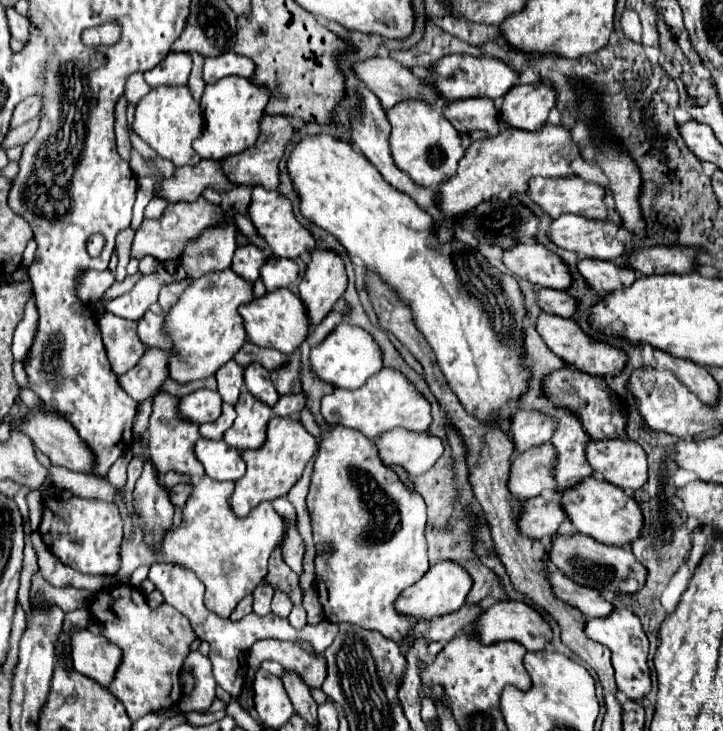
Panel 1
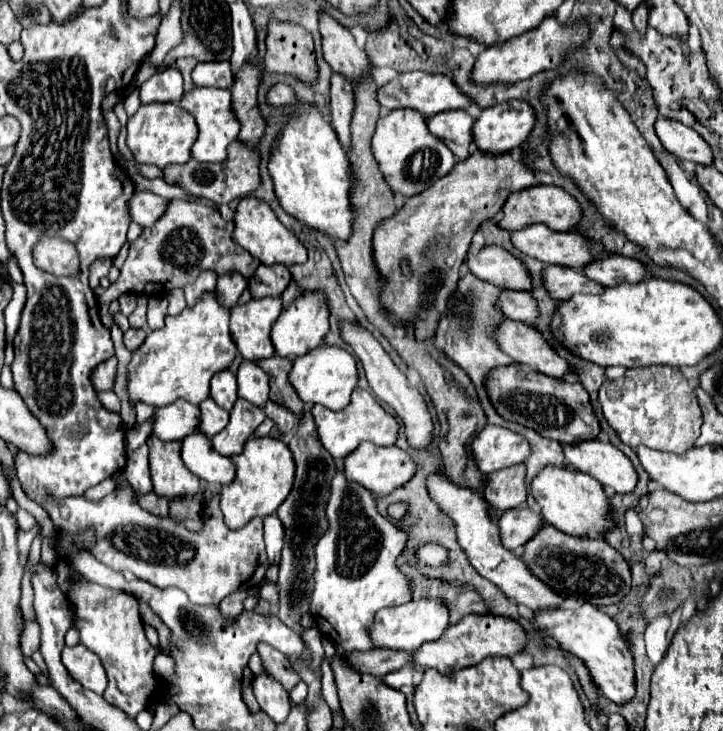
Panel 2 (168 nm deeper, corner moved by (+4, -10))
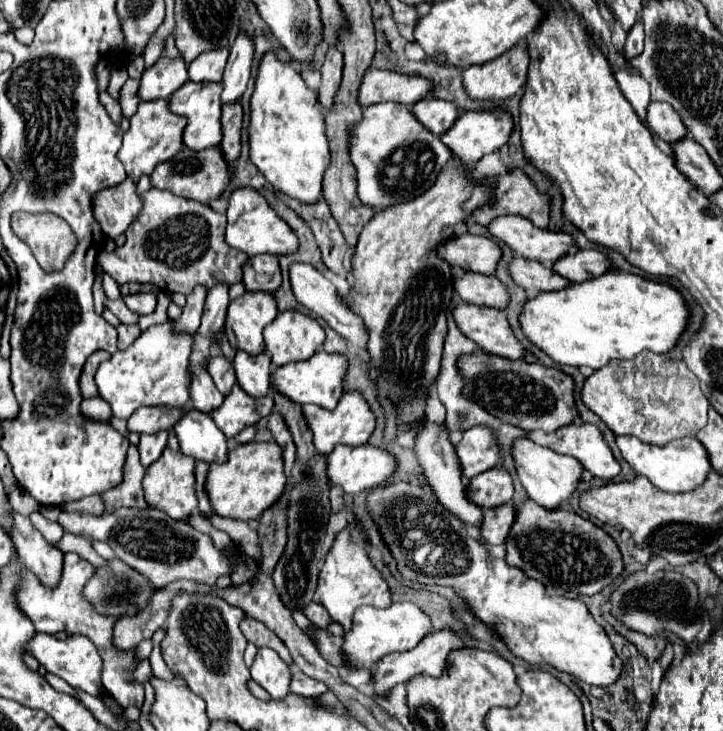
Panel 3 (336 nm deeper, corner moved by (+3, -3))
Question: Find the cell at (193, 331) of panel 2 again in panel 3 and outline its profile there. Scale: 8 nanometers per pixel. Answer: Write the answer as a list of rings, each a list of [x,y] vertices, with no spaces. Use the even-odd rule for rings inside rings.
[[[173,321],[149,327],[125,351],[117,351],[97,369],[99,395],[111,403],[113,415],[129,419],[143,405],[185,407],[189,403],[189,373],[195,333],[175,333]]]

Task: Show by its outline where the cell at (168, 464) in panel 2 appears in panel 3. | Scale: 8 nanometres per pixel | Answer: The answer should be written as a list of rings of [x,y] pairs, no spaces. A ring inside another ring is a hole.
[[[169,433],[167,447],[163,455],[147,469],[147,475],[143,479],[145,497],[151,507],[157,507],[165,511],[173,519],[187,519],[197,511],[197,497],[195,497],[195,459],[181,453],[181,447],[177,445],[175,433]]]

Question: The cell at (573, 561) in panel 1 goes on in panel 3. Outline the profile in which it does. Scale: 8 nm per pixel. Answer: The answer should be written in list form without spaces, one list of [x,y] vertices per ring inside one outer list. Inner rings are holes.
[[[527,501],[523,507],[517,509],[515,525],[507,537],[505,561],[557,593],[579,591],[581,595],[597,595],[605,587],[615,587],[617,581],[621,581],[623,577],[623,557],[621,557],[619,545],[609,537],[609,533],[605,533],[601,527],[593,525],[591,521],[583,519],[573,511],[567,511],[567,509],[549,511],[537,505],[535,501]]]

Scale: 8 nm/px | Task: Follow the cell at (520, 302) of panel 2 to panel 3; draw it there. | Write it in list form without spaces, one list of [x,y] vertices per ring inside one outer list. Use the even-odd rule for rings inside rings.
[[[469,271],[461,279],[453,279],[453,283],[455,283],[457,295],[465,303],[497,307],[501,311],[505,311],[509,305],[509,291],[497,277]]]

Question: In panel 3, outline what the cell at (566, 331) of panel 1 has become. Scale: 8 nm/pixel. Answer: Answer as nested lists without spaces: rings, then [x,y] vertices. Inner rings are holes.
[[[461,303],[455,309],[459,329],[485,351],[505,359],[527,359],[531,353],[523,347],[503,311]]]

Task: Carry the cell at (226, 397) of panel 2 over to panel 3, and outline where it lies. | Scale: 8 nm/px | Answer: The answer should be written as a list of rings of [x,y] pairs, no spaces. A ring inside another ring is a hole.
[[[213,355],[209,359],[209,365],[207,365],[207,371],[209,375],[213,377],[217,389],[221,395],[227,395],[235,383],[235,373],[233,373],[233,365],[223,357],[223,355]]]

